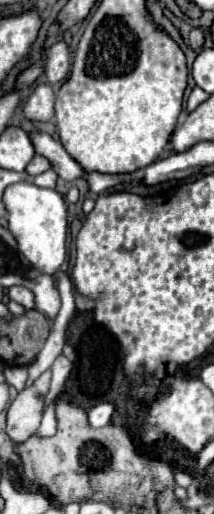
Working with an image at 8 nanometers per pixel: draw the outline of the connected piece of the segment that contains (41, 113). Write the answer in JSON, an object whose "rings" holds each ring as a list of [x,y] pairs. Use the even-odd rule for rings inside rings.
{"rings":[[[41,83],[29,95],[23,105],[23,113],[29,121],[51,121],[55,115],[55,93],[49,83]]]}

